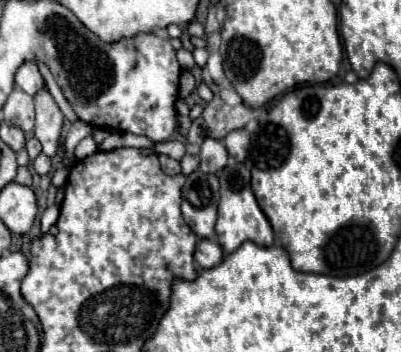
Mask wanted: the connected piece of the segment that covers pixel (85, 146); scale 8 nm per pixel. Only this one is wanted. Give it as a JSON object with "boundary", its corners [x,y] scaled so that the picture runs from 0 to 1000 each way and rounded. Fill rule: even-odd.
{"boundary":[[[217,384],[217,389],[192,412],[192,423],[187,423],[187,446],[192,446],[192,452],[207,452],[207,446],[237,435],[237,429],[242,429],[242,401],[237,401],[232,384]]]}

